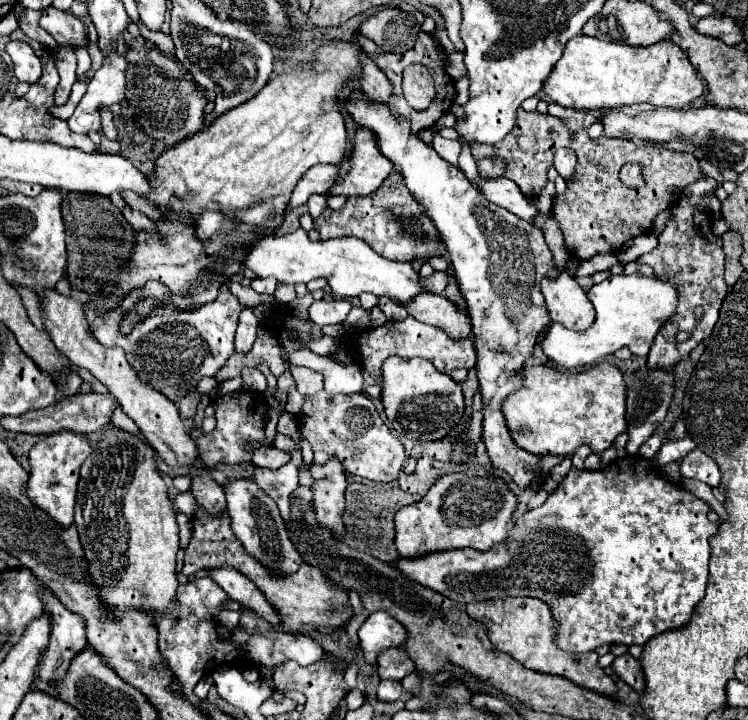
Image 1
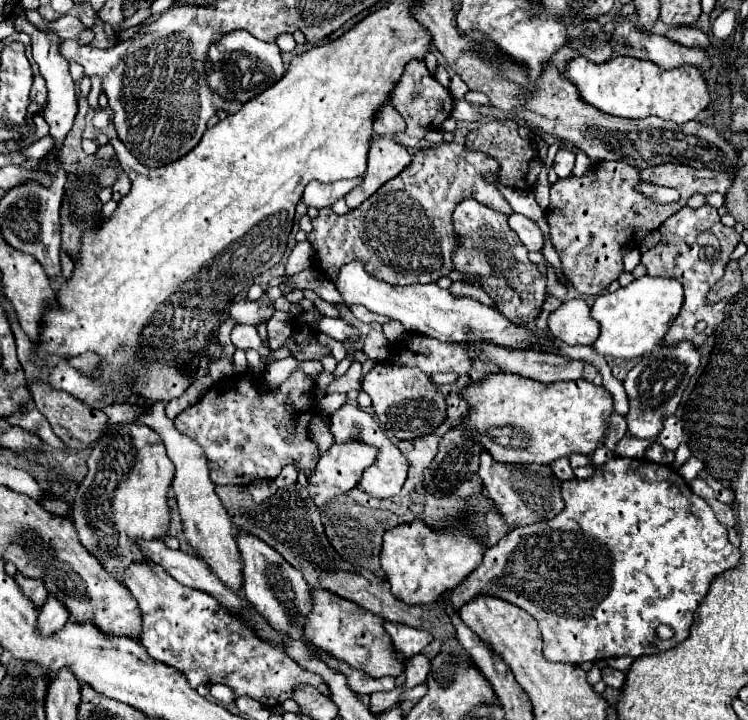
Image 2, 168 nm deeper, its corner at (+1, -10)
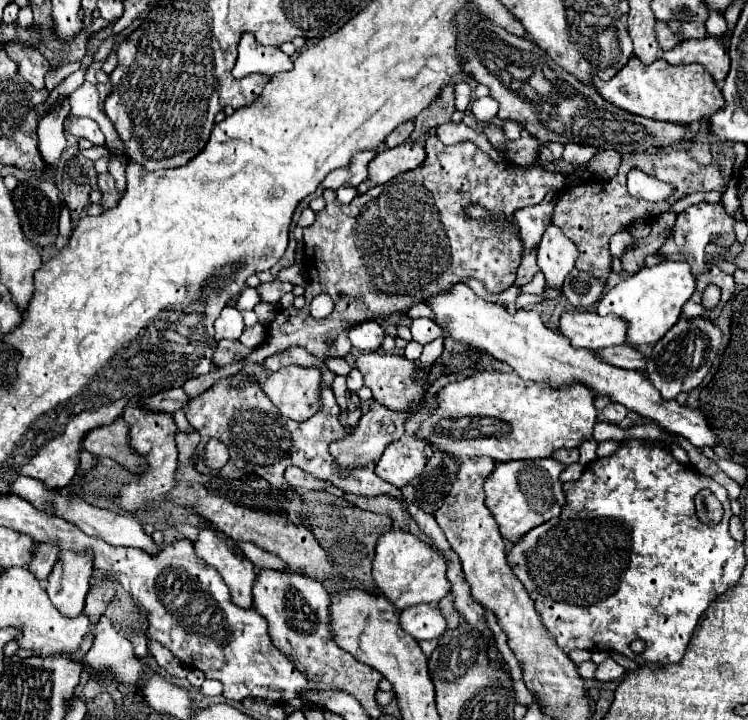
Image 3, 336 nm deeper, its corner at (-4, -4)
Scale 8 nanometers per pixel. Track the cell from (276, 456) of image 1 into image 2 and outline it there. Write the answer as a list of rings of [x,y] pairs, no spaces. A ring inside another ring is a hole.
[[[287,465],[287,467],[283,467],[281,469],[281,473],[273,479],[273,483],[277,485],[277,487],[287,487],[287,485],[293,485],[297,481],[297,471],[295,471],[295,467],[293,465]]]

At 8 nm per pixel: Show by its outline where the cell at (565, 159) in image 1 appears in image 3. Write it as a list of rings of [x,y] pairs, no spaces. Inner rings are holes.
[[[572,143],[572,145],[566,145],[564,147],[564,161],[590,161],[594,155],[598,153],[598,149],[590,147],[590,145],[578,145],[578,143]]]

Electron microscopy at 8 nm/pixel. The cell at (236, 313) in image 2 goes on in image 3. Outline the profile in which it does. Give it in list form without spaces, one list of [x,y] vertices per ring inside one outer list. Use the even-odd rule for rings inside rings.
[[[270,281],[270,283],[262,283],[258,287],[258,293],[262,295],[262,301],[266,303],[278,303],[278,299],[286,293],[290,293],[294,289],[292,283],[282,283],[282,281]]]

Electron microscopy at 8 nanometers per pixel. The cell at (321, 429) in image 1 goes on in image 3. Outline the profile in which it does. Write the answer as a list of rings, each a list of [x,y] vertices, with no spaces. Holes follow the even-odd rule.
[[[402,441],[390,443],[386,453],[376,463],[376,475],[390,485],[402,489],[412,483],[426,467],[426,457],[418,449],[406,447]]]

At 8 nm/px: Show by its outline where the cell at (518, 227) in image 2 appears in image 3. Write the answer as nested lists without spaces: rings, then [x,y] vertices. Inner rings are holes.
[[[550,225],[538,245],[538,265],[550,287],[560,287],[574,269],[578,247],[554,225]]]

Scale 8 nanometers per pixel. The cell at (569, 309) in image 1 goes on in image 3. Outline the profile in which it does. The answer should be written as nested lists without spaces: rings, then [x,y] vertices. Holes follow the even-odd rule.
[[[564,311],[560,333],[566,335],[576,349],[604,349],[626,343],[628,323],[616,315],[598,315],[592,311]]]

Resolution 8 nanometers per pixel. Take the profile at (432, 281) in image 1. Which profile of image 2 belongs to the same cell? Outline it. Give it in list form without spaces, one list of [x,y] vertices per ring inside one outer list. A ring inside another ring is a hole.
[[[453,281],[449,287],[449,293],[455,297],[471,297],[471,299],[477,299],[479,303],[485,303],[485,305],[491,303],[491,299],[487,299],[487,295],[483,295],[483,291],[479,291],[479,287],[471,287],[463,281]]]

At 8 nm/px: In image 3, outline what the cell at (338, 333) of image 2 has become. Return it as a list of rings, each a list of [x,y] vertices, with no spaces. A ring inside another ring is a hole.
[[[364,321],[348,331],[352,345],[360,351],[378,351],[384,339],[384,329],[376,321]]]

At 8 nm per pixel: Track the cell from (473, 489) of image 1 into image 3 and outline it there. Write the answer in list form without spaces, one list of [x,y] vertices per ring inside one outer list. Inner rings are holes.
[[[392,529],[378,537],[376,555],[372,559],[372,579],[382,595],[400,611],[420,603],[438,603],[450,591],[444,557],[438,557],[438,553],[432,553],[430,545],[400,529]]]

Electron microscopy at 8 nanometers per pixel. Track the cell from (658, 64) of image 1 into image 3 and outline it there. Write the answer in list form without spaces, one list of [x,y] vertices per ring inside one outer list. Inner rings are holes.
[[[634,57],[624,65],[624,69],[612,79],[602,81],[596,77],[596,91],[616,107],[642,115],[648,119],[670,121],[678,125],[690,125],[694,121],[702,121],[716,111],[724,109],[726,101],[716,87],[712,75],[702,65],[668,65],[664,59],[656,59],[652,65],[640,65]]]

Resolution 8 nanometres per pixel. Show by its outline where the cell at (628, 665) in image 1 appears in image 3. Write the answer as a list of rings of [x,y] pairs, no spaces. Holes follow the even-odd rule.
[[[608,657],[606,661],[602,661],[596,669],[596,675],[594,679],[596,681],[614,681],[614,679],[620,679],[624,675],[624,667],[618,665],[612,657]]]

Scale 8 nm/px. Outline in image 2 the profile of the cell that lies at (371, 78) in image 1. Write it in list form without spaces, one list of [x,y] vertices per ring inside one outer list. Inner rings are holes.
[[[383,103],[383,107],[375,113],[373,127],[375,133],[391,137],[395,131],[403,129],[403,117],[395,111],[395,107],[391,107],[391,103]]]

